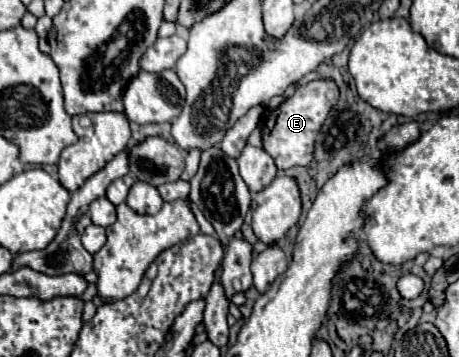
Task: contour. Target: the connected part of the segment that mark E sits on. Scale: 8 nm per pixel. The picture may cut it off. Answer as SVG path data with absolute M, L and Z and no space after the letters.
M317 79L307 85L299 85L291 97L287 97L275 111L271 111L263 121L263 149L275 159L277 169L289 169L297 165L309 165L313 159L315 137L329 115L331 107L337 103L339 89L333 79Z

